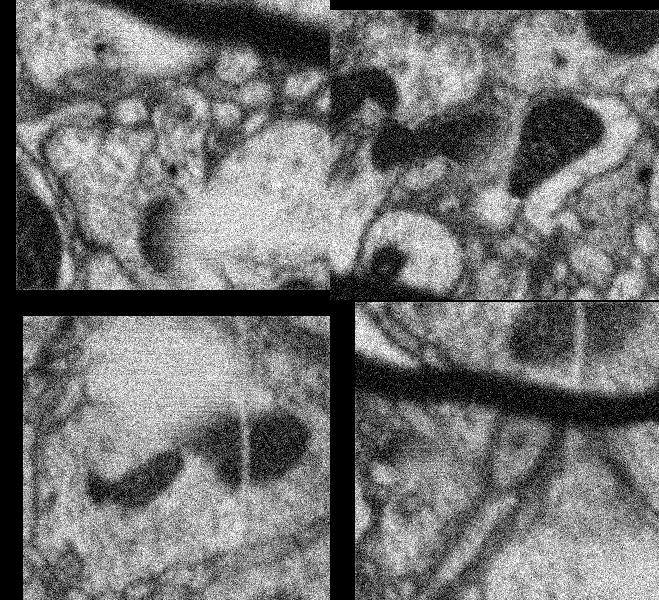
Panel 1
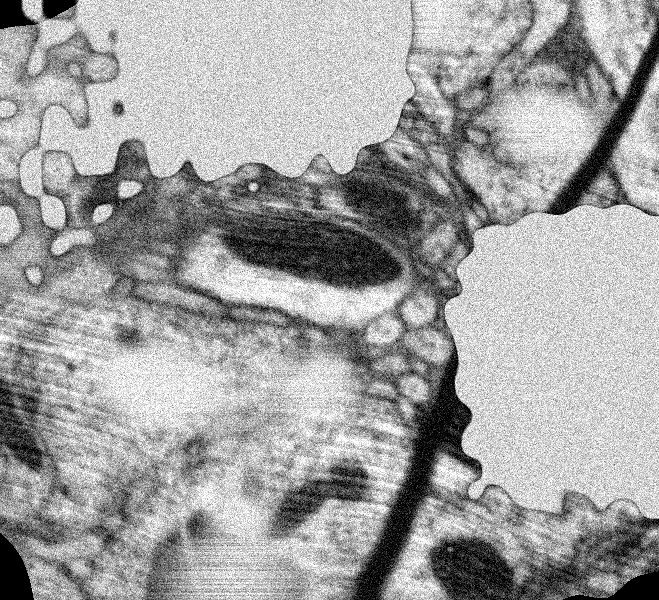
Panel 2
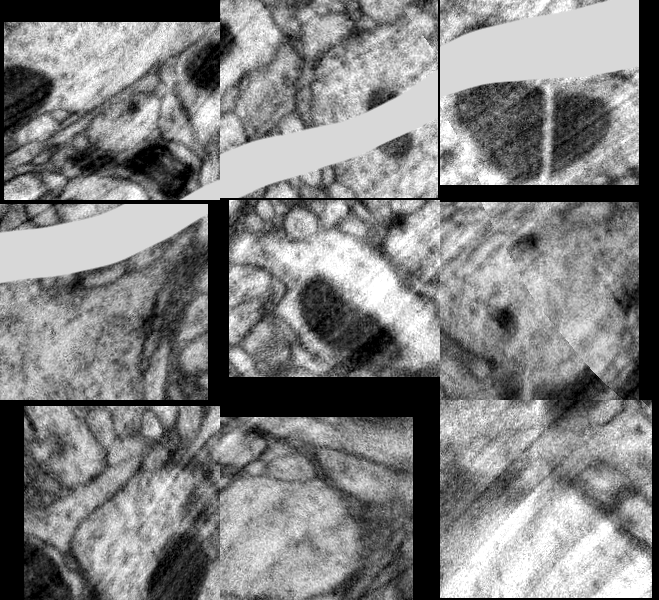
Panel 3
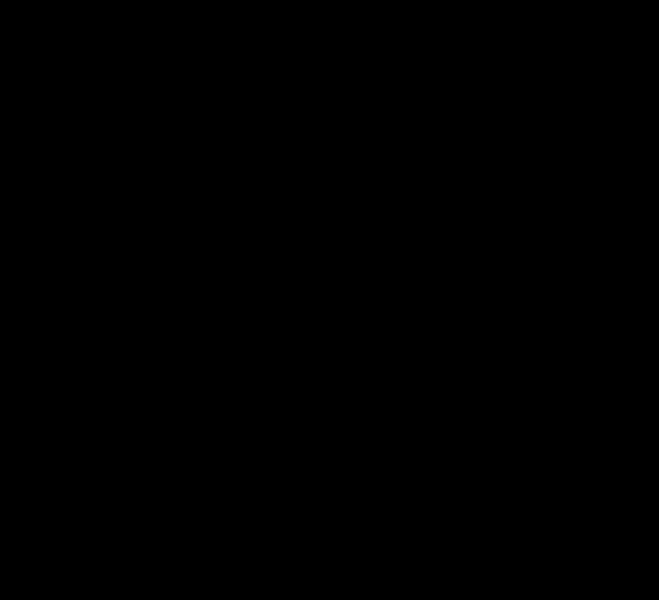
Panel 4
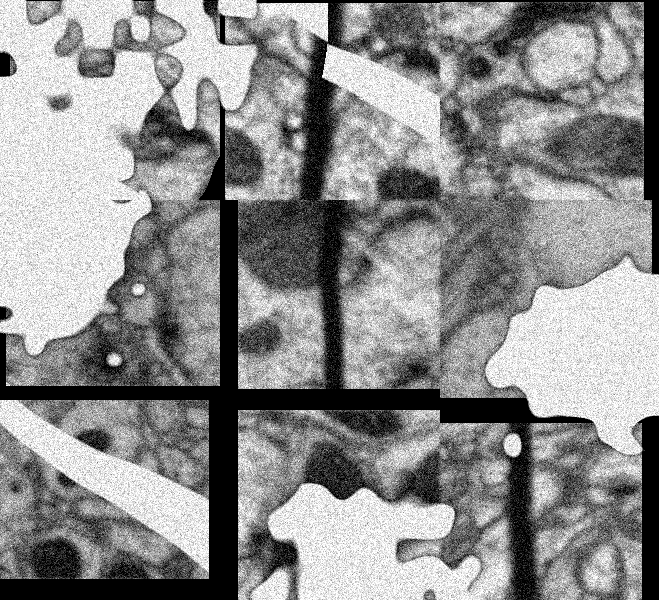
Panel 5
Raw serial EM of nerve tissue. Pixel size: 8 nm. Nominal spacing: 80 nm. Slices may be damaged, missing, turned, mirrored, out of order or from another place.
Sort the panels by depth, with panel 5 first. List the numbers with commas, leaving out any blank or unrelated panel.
5, 3, 2, 1

